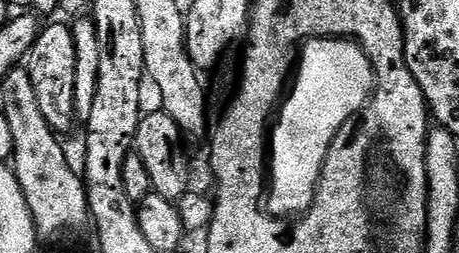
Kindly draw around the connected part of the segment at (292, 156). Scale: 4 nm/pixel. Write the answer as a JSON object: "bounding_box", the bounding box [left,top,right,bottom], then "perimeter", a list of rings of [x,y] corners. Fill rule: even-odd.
{"bounding_box":[267,37,375,217],"perimeter":[[[334,37],[332,39],[311,39],[301,49],[293,82],[295,85],[284,98],[276,116],[269,139],[269,192],[267,207],[270,214],[289,217],[291,213],[304,214],[313,203],[326,155],[342,125],[358,116],[368,104],[375,80],[370,59],[359,43]]]}

